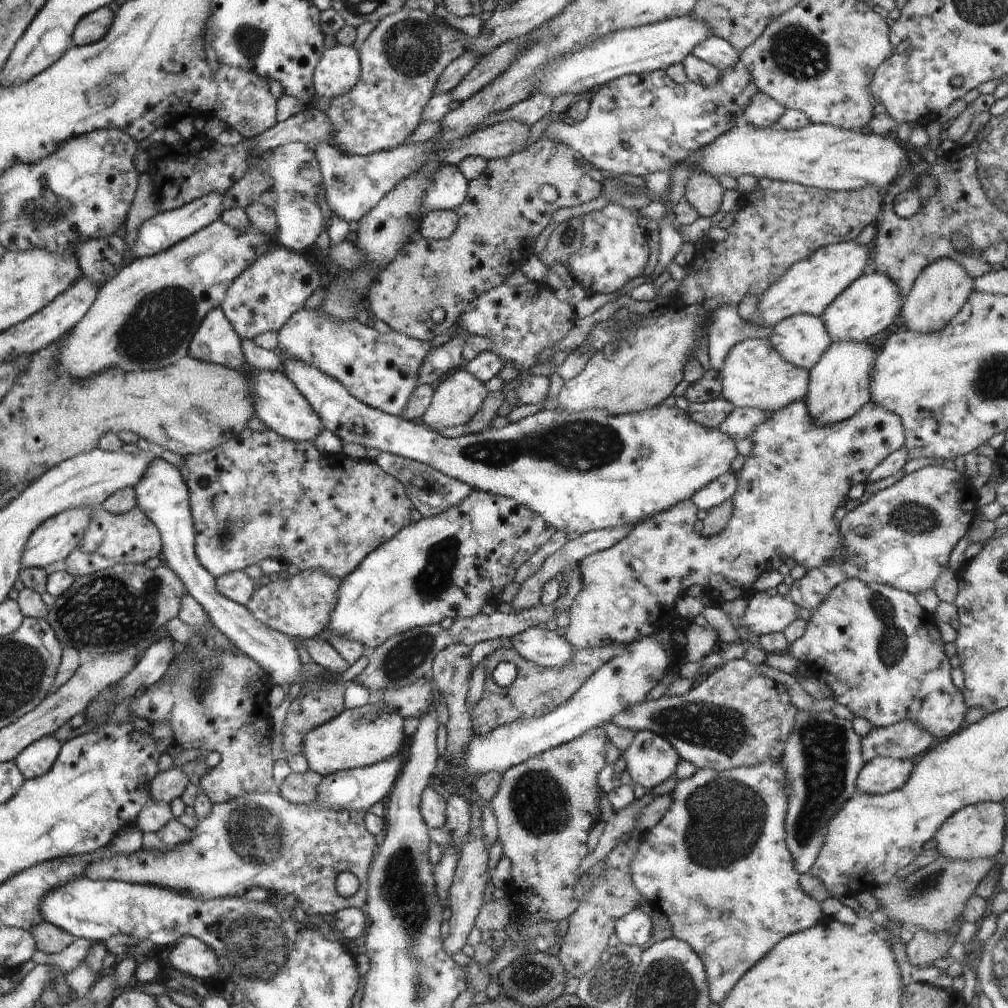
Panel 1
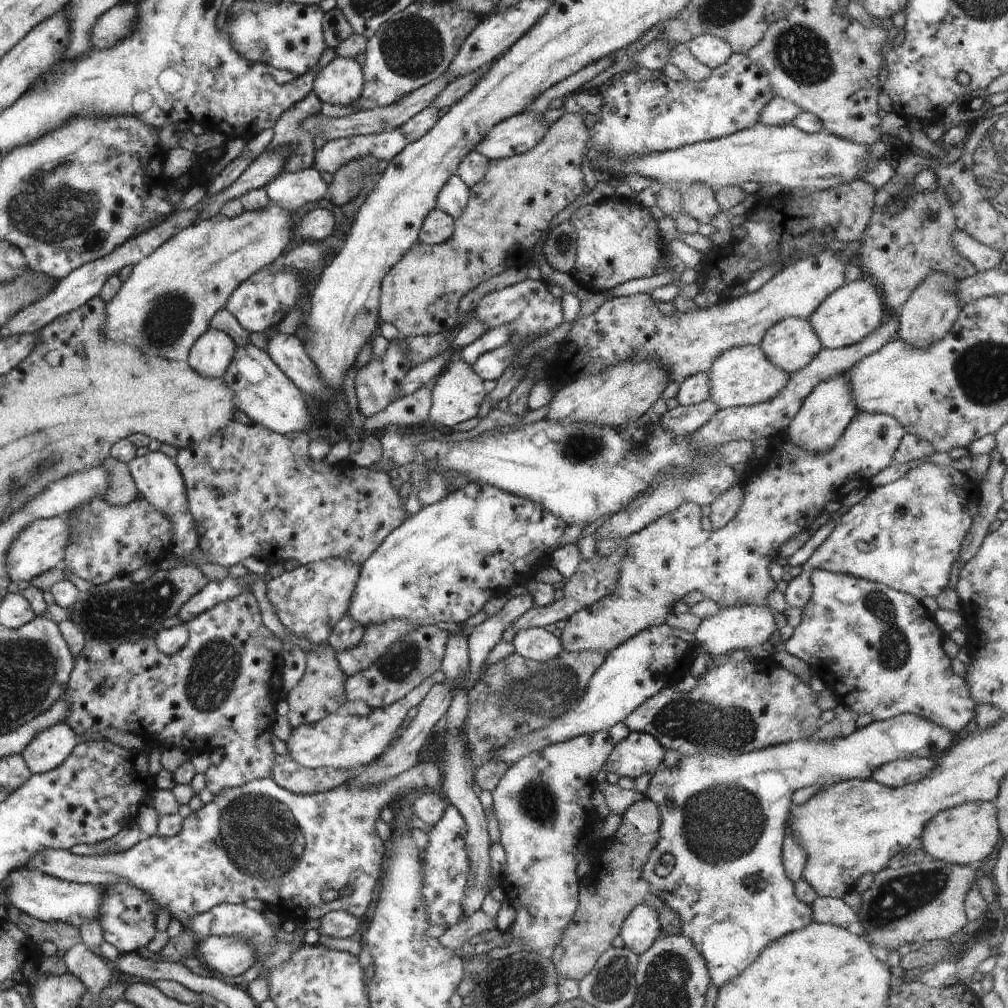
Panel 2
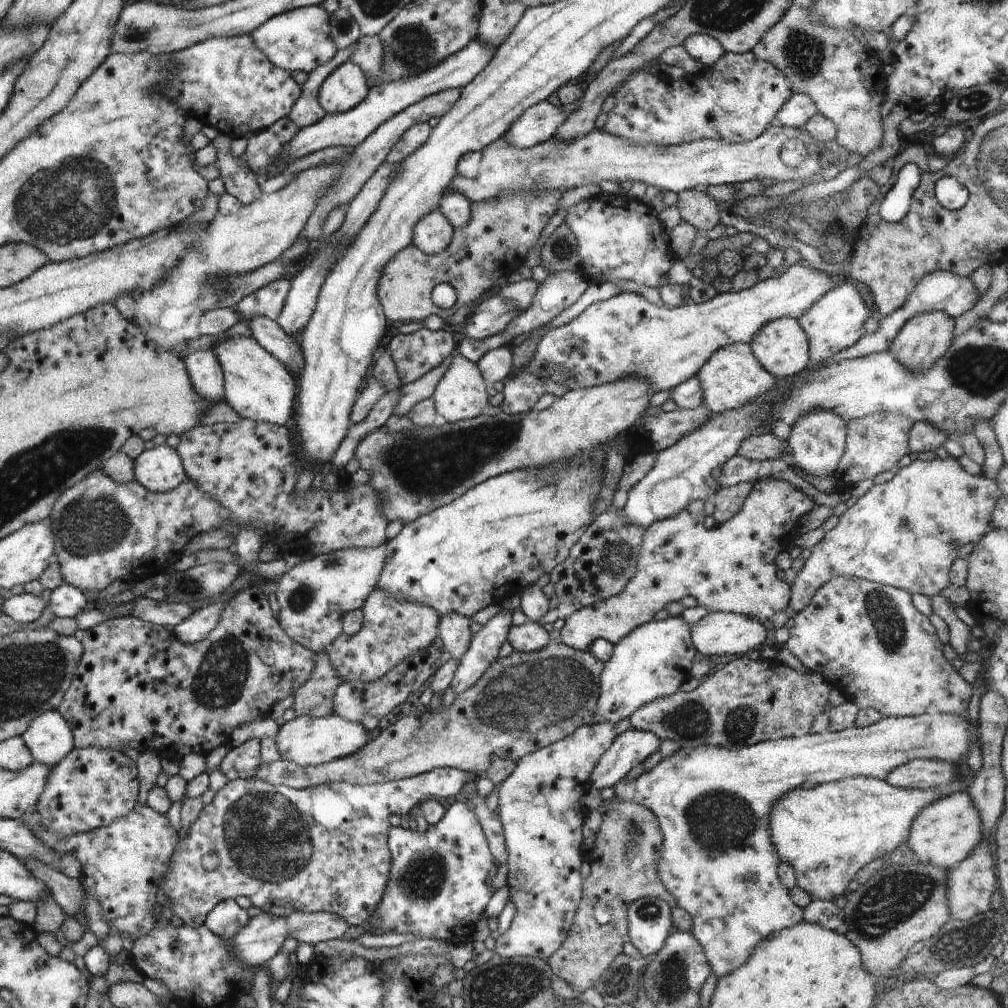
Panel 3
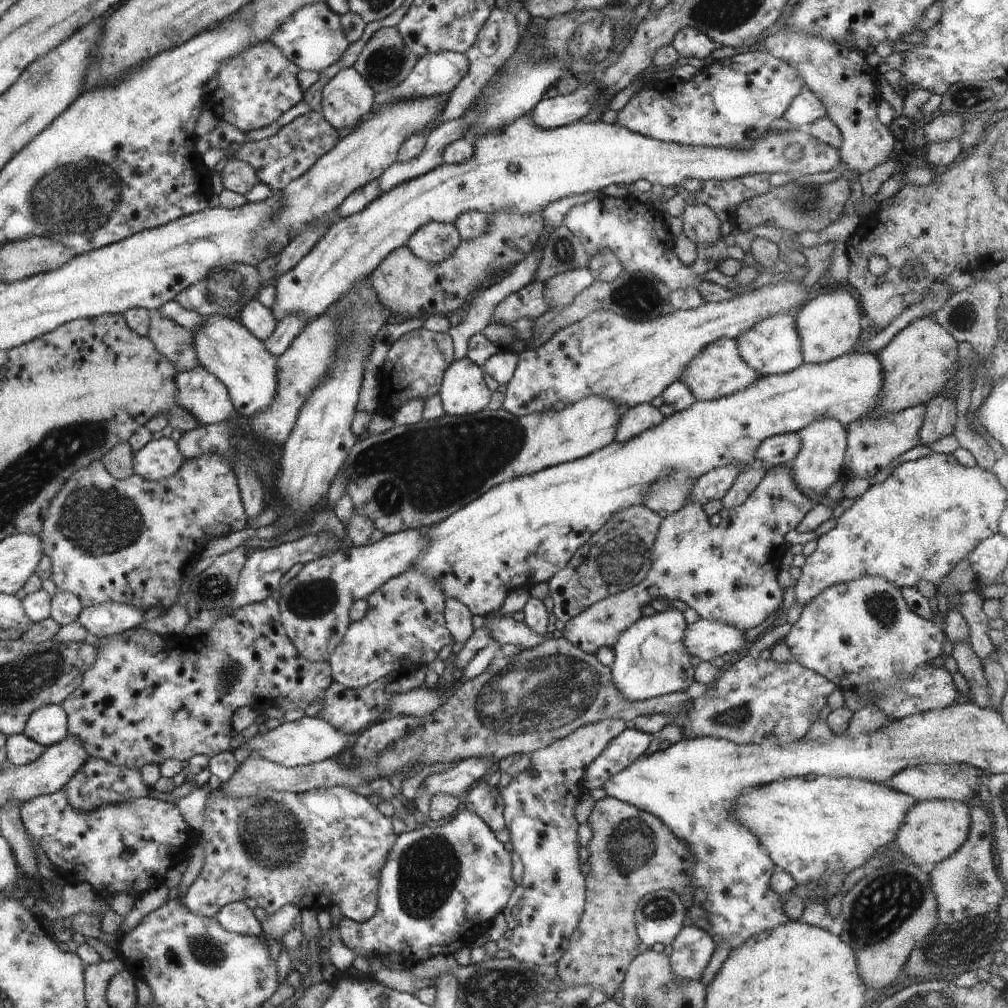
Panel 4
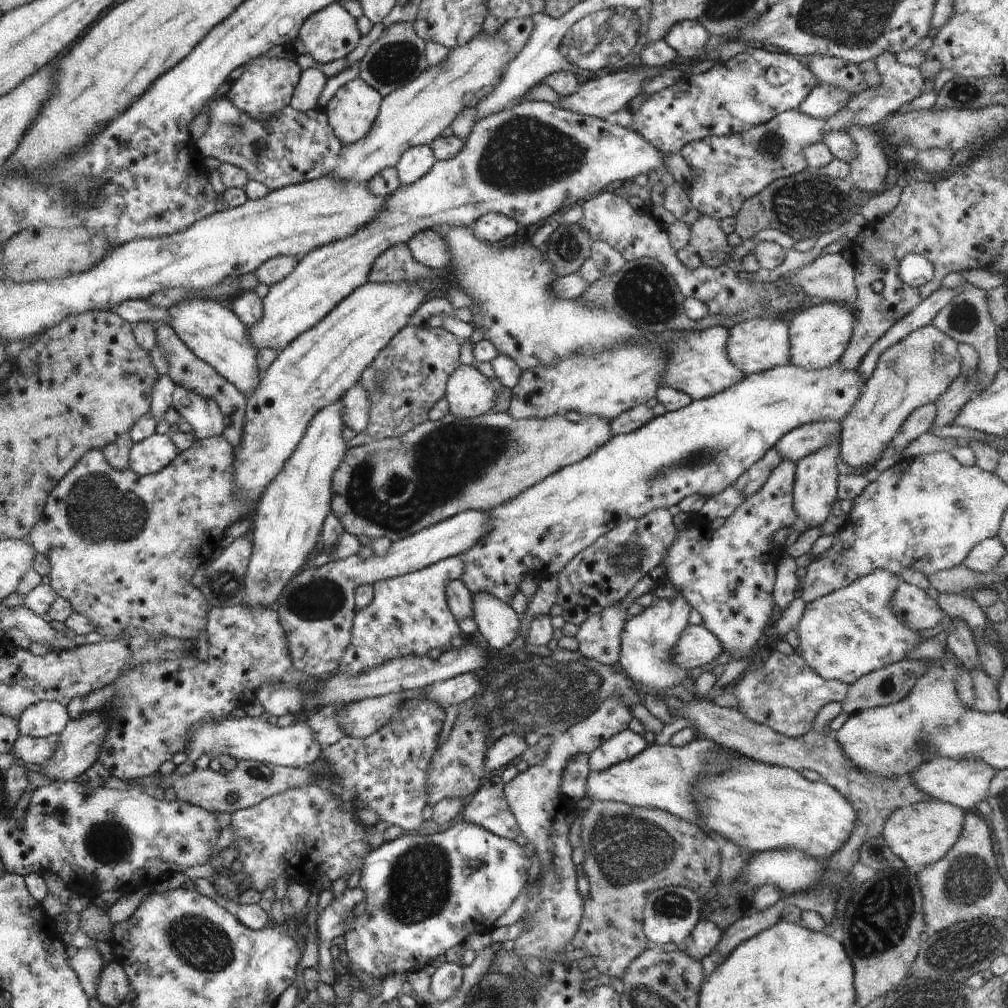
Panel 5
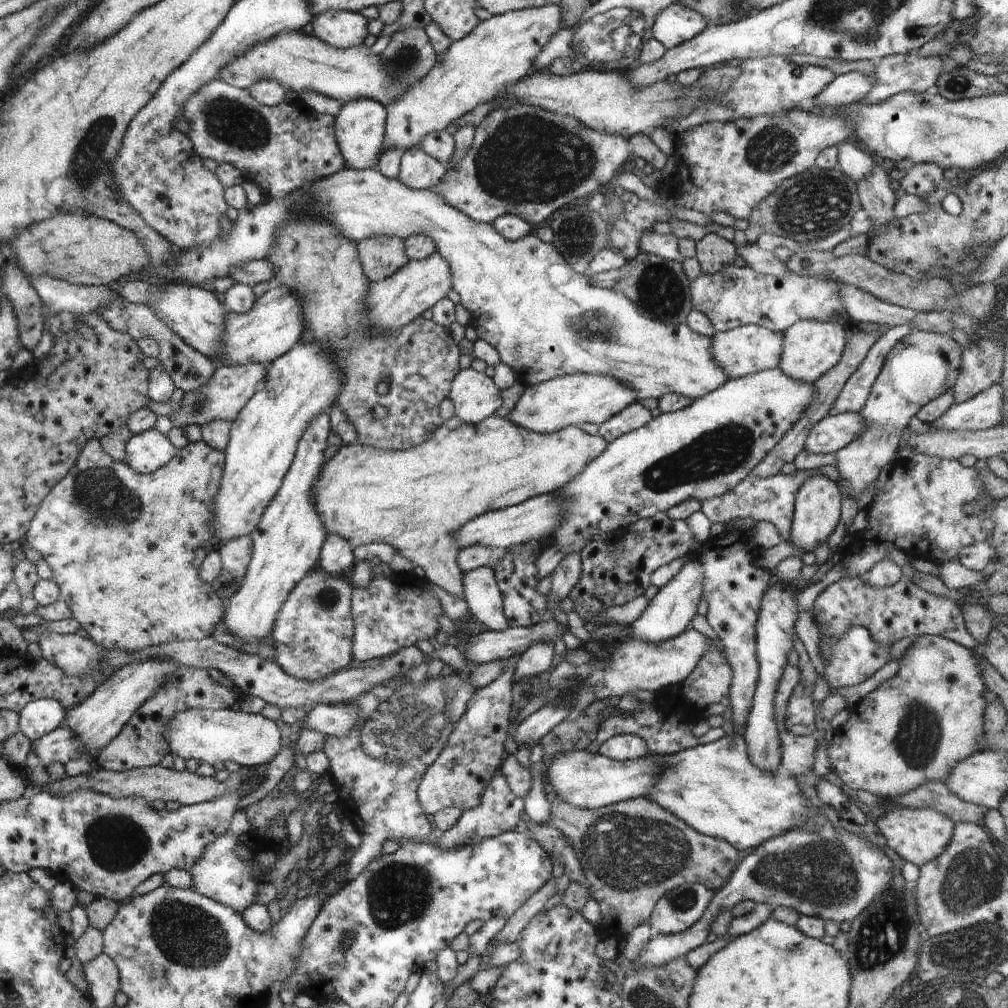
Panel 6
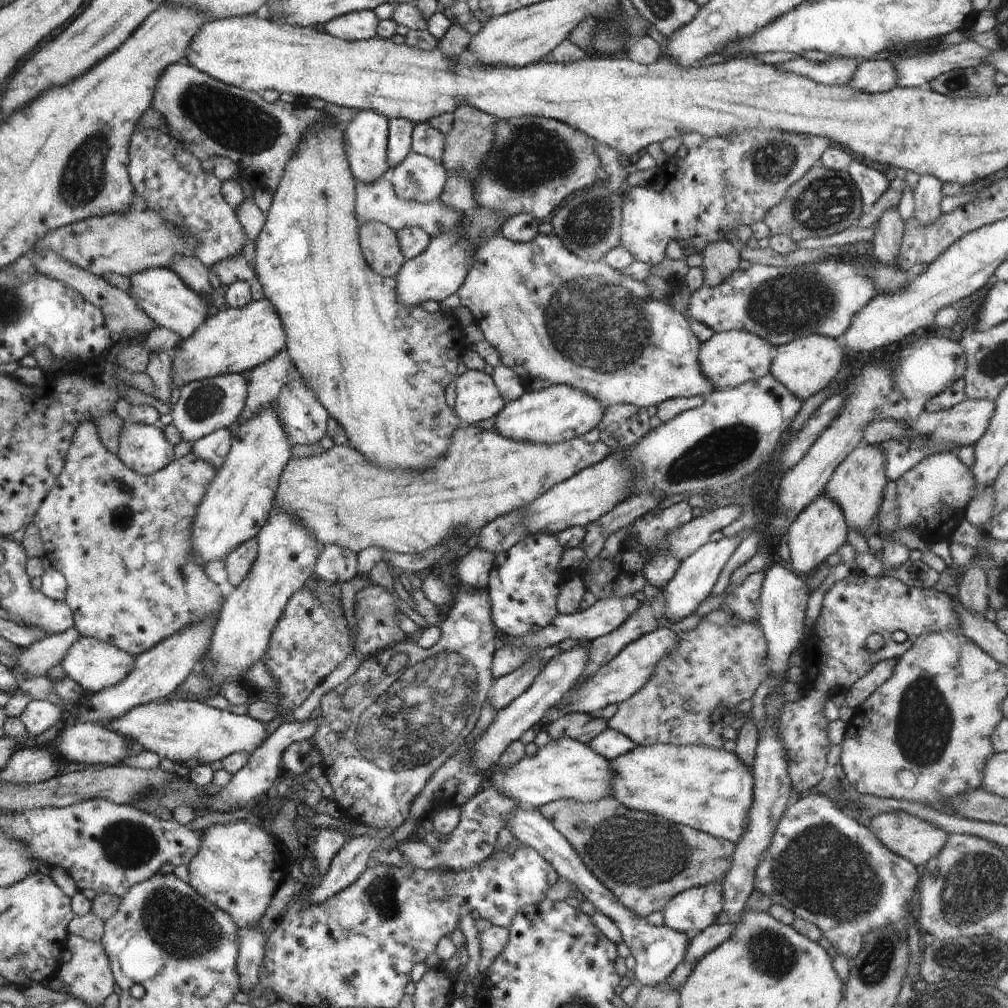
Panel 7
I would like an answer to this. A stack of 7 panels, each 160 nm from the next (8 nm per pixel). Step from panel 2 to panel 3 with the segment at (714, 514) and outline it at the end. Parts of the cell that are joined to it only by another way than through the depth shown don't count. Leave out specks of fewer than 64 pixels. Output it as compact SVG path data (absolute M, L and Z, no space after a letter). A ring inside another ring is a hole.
M741 481L738 484L722 487L712 494L714 503L713 517L717 525L730 520L740 512L743 502L751 493L753 482Z

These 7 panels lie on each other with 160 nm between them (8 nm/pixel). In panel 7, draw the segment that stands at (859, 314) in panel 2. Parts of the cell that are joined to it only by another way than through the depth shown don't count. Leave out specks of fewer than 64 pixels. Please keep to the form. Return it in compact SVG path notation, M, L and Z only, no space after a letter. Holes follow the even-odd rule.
M822 335L800 337L775 349L769 372L796 398L804 402L826 389L837 378L844 355L841 341Z

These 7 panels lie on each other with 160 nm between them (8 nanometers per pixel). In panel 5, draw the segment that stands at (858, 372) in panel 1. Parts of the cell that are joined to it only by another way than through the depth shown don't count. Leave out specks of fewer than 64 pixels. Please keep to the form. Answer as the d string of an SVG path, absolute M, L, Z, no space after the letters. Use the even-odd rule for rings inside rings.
M839 442L809 454L797 462L795 470L795 483L793 484L794 512L808 529L822 526L831 514L832 505L837 498L838 470L836 464L840 461Z

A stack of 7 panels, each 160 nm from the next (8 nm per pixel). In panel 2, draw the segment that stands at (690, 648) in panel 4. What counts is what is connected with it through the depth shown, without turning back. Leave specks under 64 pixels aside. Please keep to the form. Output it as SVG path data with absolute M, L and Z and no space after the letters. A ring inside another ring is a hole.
M744 605L743 607L720 609L717 614L703 619L693 635L708 656L749 651L754 659L765 659L769 656L770 651L767 648L767 642L774 633L778 632L774 613L775 611L769 606L758 608L754 605Z

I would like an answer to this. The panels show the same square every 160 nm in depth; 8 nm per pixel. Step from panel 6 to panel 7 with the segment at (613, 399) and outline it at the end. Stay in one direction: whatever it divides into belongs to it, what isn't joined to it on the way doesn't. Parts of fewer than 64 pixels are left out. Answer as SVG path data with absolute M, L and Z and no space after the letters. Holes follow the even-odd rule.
M564 384L552 385L538 392L532 390L525 392L520 398L506 402L504 408L495 416L495 430L513 441L528 441L551 445L582 437L598 426L598 423L603 419L605 410L595 398L588 396L580 389Z

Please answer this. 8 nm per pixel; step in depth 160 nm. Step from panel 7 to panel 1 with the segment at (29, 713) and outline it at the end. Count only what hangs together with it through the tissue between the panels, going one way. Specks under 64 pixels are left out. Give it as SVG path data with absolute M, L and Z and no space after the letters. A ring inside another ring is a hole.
M46 735L26 747L15 763L26 779L35 779L51 770L62 748L63 743L54 735Z

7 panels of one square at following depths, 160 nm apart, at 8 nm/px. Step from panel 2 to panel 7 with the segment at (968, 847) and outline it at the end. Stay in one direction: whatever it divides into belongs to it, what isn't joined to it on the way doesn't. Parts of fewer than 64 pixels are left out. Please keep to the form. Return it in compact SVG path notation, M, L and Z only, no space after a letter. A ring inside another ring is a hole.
M902 811L882 813L870 819L868 827L893 853L909 860L915 867L925 865L944 846L947 834L929 822Z

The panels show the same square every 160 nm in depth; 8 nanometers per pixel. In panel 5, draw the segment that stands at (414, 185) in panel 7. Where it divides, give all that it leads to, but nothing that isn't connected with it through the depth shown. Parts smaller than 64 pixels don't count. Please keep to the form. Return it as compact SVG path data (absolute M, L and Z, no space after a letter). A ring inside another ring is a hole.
M416 145L410 147L400 156L395 169L402 185L414 184L431 169L436 162L430 145Z

